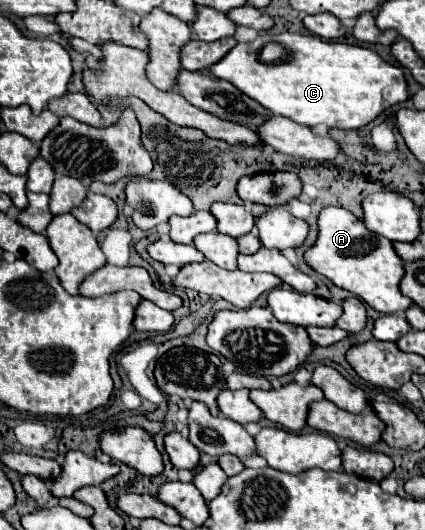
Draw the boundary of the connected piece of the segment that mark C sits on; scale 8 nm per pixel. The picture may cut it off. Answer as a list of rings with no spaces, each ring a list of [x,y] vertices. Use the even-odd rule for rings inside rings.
[[[263,34],[253,42],[239,42],[233,52],[211,66],[211,74],[231,82],[249,98],[265,104],[271,114],[291,118],[305,126],[325,124],[327,128],[359,130],[389,106],[409,98],[401,66],[385,62],[369,48],[331,42],[313,34]],[[273,40],[291,54],[287,62],[261,62],[263,46]]]

